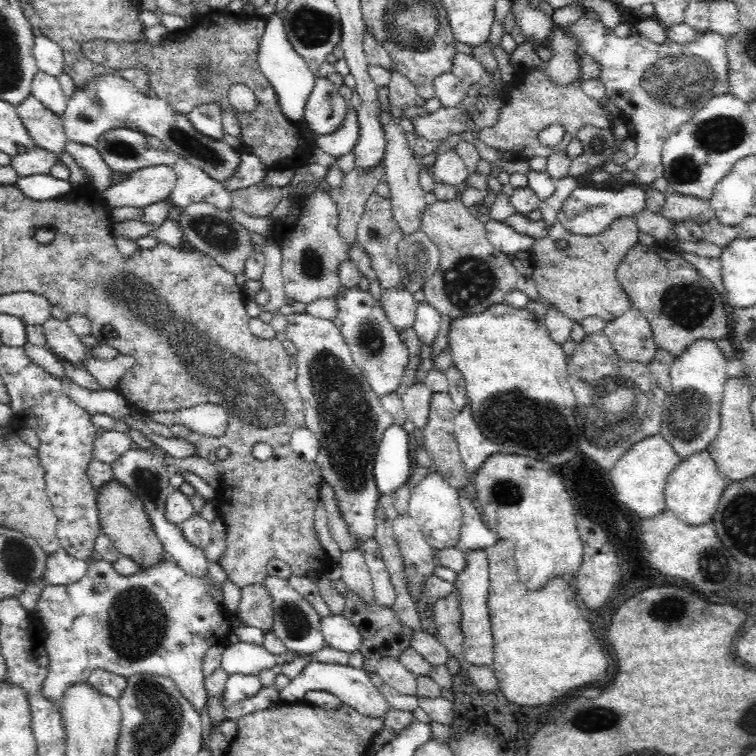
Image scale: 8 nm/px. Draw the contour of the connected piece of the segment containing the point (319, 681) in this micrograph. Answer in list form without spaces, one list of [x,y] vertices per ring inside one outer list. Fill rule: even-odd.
[[[314,659],[302,669],[288,685],[279,692],[279,702],[283,704],[300,703],[304,701],[305,694],[311,690],[330,692],[342,702],[349,704],[354,710],[366,716],[382,716],[386,714],[389,704],[382,693],[368,679],[366,671],[362,668],[354,668],[350,665],[330,664],[318,662]]]

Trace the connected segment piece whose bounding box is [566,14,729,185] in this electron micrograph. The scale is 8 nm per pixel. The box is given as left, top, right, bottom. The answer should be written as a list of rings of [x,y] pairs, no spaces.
[[[582,15],[566,32],[573,34],[579,42],[581,50],[592,57],[596,63],[600,63],[601,74],[599,80],[605,87],[606,98],[611,99],[620,108],[620,117],[626,123],[629,138],[634,140],[636,154],[629,158],[624,164],[618,165],[614,162],[606,162],[602,169],[609,174],[619,175],[623,170],[629,170],[640,184],[652,184],[653,180],[665,176],[662,162],[662,147],[666,139],[670,137],[679,127],[703,107],[712,97],[729,93],[729,60],[727,57],[728,38],[712,32],[699,33],[692,41],[677,43],[667,39],[665,43],[656,44],[650,42],[638,29],[638,24],[630,26],[630,34],[626,38],[620,38],[614,34],[612,29],[606,29],[601,21],[594,21]]]

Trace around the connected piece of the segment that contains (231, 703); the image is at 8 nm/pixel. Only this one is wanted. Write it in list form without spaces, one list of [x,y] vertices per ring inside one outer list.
[[[233,674],[229,675],[225,682],[225,688],[217,700],[224,707],[224,718],[220,722],[211,722],[209,725],[209,734],[221,730],[221,724],[232,717],[234,706],[241,700],[249,696],[254,696],[256,692],[263,689],[260,679],[254,674]]]

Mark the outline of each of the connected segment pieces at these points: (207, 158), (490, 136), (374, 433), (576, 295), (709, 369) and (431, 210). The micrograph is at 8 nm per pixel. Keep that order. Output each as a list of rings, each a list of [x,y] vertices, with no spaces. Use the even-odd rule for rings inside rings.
[[[98,75],[67,99],[61,122],[66,140],[95,147],[98,138],[108,130],[126,128],[142,130],[145,136],[156,136],[170,152],[177,154],[192,166],[201,168],[210,178],[225,184],[240,166],[242,150],[235,149],[222,140],[216,140],[194,129],[187,115],[173,110],[170,103],[153,95],[143,95],[138,87],[117,75]]]
[[[522,67],[516,78],[508,78],[505,100],[498,110],[496,124],[481,129],[477,136],[490,148],[510,152],[518,159],[534,157],[548,158],[550,154],[562,153],[582,126],[591,125],[598,129],[612,128],[612,117],[603,101],[589,97],[576,80],[562,86],[556,84],[543,68]],[[551,125],[564,127],[564,137],[555,147],[542,146],[537,137],[540,131]]]
[[[291,313],[287,316],[286,336],[297,349],[295,386],[305,408],[307,427],[319,440],[319,454],[316,465],[320,467],[323,482],[335,490],[335,497],[347,529],[350,531],[350,546],[358,541],[374,537],[375,518],[378,497],[380,496],[374,477],[373,463],[378,444],[384,431],[393,423],[392,415],[383,409],[378,396],[372,391],[369,383],[362,377],[361,370],[352,359],[346,341],[330,320],[315,318],[308,313]]]
[[[630,216],[616,218],[606,230],[592,236],[572,234],[563,224],[554,222],[548,234],[536,239],[530,250],[534,268],[532,277],[541,300],[555,306],[574,322],[592,317],[610,323],[619,318],[632,306],[618,280],[617,268],[631,247],[638,244],[639,234],[636,222]],[[560,240],[568,243],[565,249],[556,246]]]
[[[699,339],[670,366],[672,393],[664,400],[660,435],[674,447],[681,460],[707,450],[706,446],[717,437],[721,400],[729,377],[726,362],[716,341]]]
[[[460,198],[429,204],[422,213],[421,231],[440,253],[434,274],[422,288],[425,300],[451,321],[463,318],[463,315],[480,314],[489,306],[502,304],[505,296],[516,289],[521,275],[508,255],[490,244],[485,224],[470,213]]]

